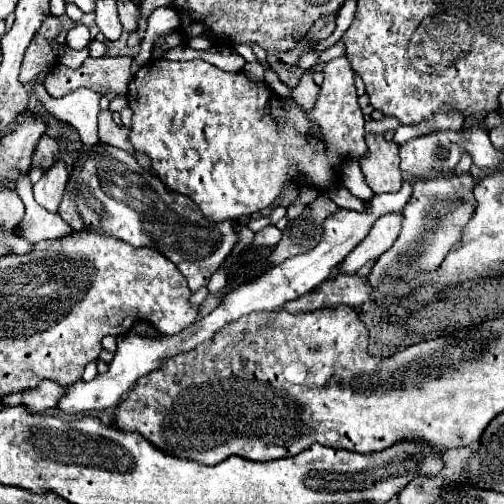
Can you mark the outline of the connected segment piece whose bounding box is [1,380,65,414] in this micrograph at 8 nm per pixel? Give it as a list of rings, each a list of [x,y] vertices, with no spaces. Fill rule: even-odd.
[[[45,380],[45,382],[41,382],[41,386],[37,390],[15,392],[15,394],[9,394],[9,396],[5,396],[1,400],[3,400],[5,406],[19,406],[19,404],[23,404],[29,412],[39,414],[43,410],[55,408],[55,404],[63,396],[63,392],[65,392],[65,388],[57,386],[51,380]]]

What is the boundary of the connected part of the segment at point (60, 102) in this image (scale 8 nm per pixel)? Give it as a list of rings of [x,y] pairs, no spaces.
[[[39,82],[31,84],[31,92],[35,98],[43,104],[43,108],[61,120],[63,124],[69,124],[79,132],[79,140],[85,146],[93,146],[99,142],[97,136],[97,114],[99,114],[99,94],[79,88],[63,98],[51,98]]]

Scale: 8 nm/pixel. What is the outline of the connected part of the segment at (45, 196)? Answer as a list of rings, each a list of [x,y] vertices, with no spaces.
[[[63,160],[55,162],[49,170],[45,170],[43,178],[37,182],[37,204],[47,208],[49,212],[57,212],[59,202],[63,200],[65,186],[69,180],[69,172]]]

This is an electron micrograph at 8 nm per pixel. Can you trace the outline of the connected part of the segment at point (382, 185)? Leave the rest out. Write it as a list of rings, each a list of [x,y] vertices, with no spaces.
[[[381,134],[365,136],[365,142],[369,146],[369,154],[359,162],[365,182],[375,194],[397,192],[403,182],[397,158],[399,146],[395,142],[387,142]]]

